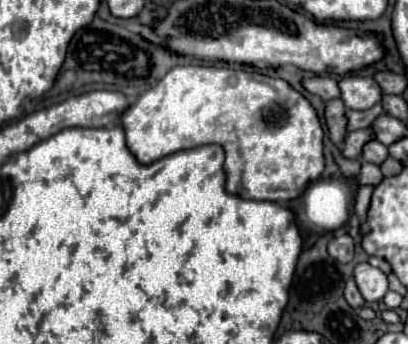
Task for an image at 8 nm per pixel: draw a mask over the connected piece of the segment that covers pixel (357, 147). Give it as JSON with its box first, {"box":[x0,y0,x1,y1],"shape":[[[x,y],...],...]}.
{"box":[343,129,375,159],"shape":[[[359,129],[359,131],[351,131],[345,139],[345,147],[343,147],[343,155],[349,157],[349,159],[357,159],[361,157],[361,151],[363,151],[363,145],[367,141],[373,141],[375,139],[375,133],[373,129]]]}

